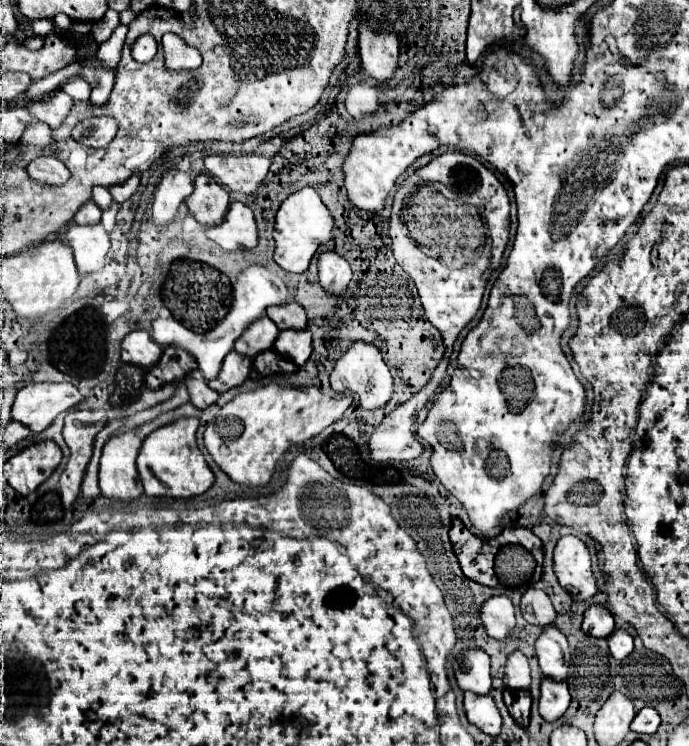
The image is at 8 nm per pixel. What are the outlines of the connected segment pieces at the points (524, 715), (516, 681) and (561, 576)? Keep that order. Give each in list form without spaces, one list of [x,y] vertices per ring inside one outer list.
[[[505,691],[505,705],[511,713],[511,717],[521,725],[523,729],[529,727],[529,709],[531,709],[531,695],[529,693],[509,693]]]
[[[513,651],[509,655],[507,667],[505,667],[505,685],[509,689],[519,689],[519,691],[529,691],[531,689],[531,673],[529,673],[529,663],[527,657],[521,651]]]
[[[565,535],[557,541],[555,553],[555,575],[563,589],[577,601],[587,601],[597,593],[597,579],[591,571],[591,557],[587,545],[575,537]]]

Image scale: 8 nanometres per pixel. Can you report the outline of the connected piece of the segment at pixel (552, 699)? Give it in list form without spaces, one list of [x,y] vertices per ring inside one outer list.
[[[543,677],[541,683],[541,699],[539,699],[539,713],[545,721],[557,721],[559,717],[565,715],[569,709],[571,695],[567,689],[567,683],[553,683],[549,677]]]

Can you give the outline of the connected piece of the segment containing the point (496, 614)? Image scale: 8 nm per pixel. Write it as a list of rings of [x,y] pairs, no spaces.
[[[495,595],[485,601],[481,609],[481,619],[489,637],[507,639],[509,633],[515,629],[515,607],[509,597]]]

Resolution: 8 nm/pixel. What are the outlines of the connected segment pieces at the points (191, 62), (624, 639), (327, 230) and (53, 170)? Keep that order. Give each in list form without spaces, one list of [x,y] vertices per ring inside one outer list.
[[[173,33],[163,35],[163,53],[165,53],[165,67],[171,73],[191,71],[197,69],[197,65],[201,65],[201,55],[197,53],[197,49],[185,45]]]
[[[623,629],[613,631],[607,641],[609,641],[609,651],[611,651],[611,655],[617,661],[623,661],[633,651],[633,637],[627,631],[623,631]]]
[[[305,187],[293,195],[289,195],[279,211],[275,221],[275,261],[279,267],[291,273],[303,273],[309,267],[311,257],[317,253],[317,249],[329,241],[333,241],[333,229],[335,221],[331,211],[323,205],[319,193],[311,187]]]
[[[43,155],[33,159],[27,165],[27,173],[29,177],[33,177],[33,181],[49,185],[64,184],[70,177],[69,169],[65,169],[65,165],[53,155]]]

